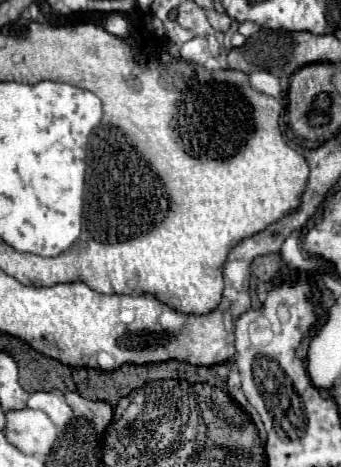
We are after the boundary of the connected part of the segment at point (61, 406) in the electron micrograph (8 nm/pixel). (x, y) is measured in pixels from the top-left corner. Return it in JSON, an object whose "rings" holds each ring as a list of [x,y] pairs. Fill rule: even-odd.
{"rings":[[[51,390],[51,392],[35,392],[29,396],[27,402],[29,408],[39,408],[43,410],[57,426],[67,426],[71,422],[71,406],[65,400],[65,394],[61,390]]]}

